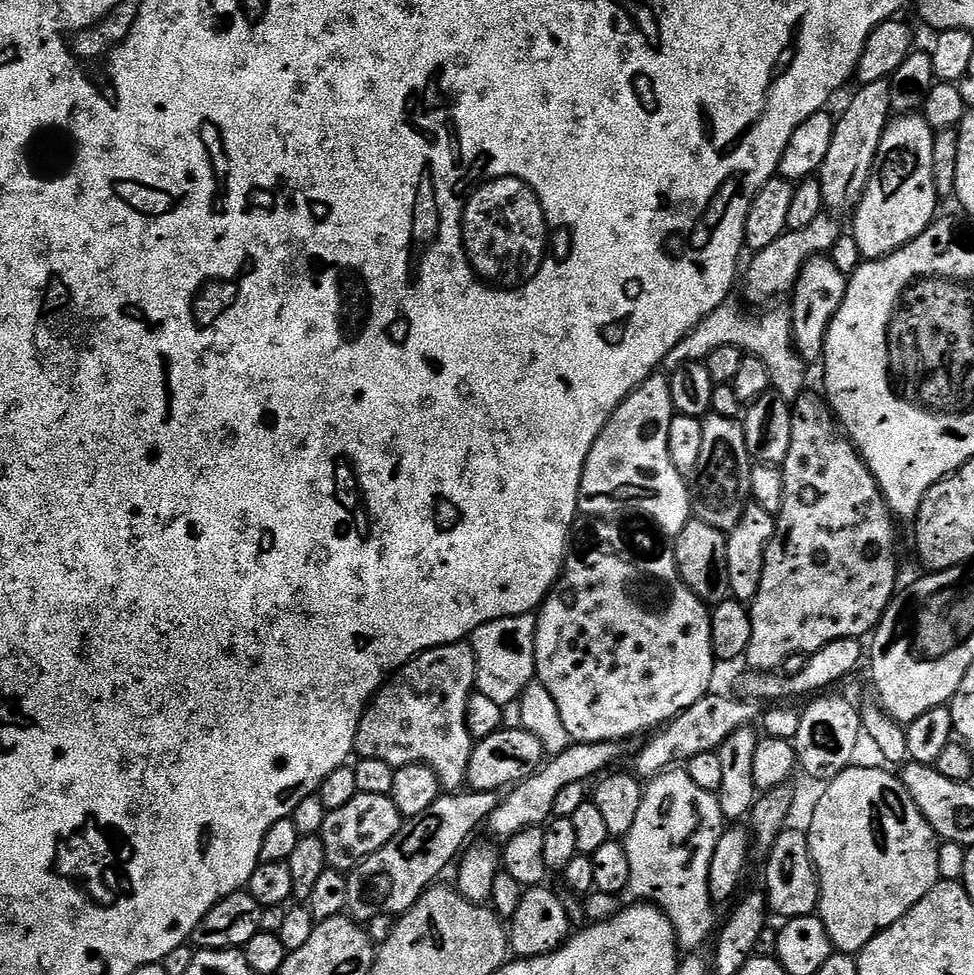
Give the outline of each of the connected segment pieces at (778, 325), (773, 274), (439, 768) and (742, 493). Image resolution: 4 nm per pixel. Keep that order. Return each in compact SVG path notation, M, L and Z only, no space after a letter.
M727 300L724 304L707 315L686 338L680 340L678 346L667 355L665 367L675 370L683 364L702 362L721 346L738 348L747 355L754 355L766 362L766 370L770 370L772 388L783 400L794 402L806 391L804 384L804 368L806 362L796 353L792 336L792 316L789 309L769 309L762 316L748 316L741 308Z
M822 211L810 226L802 226L802 230L792 232L787 238L779 236L770 242L761 252L755 253L748 264L748 273L743 273L742 288L744 284L744 296L752 304L771 305L771 300L776 300L779 296L787 297L791 293L792 287L798 282L798 274L802 266L811 256L822 256L832 251L832 247L838 242L842 233L842 227L835 215Z
M461 642L458 644L444 644L441 648L431 648L428 652L421 652L420 655L409 660L403 668L396 669L394 675L385 680L380 685L380 691L372 697L372 701L368 703L368 709L364 711L364 717L360 720L358 726L358 734L356 735L355 755L361 760L369 760L378 757L382 762L386 762L391 768L398 769L402 766L410 766L411 764L425 764L434 770L434 774L438 774L441 789L444 790L460 790L465 787L468 779L468 767L470 766L470 754L472 753L472 745L474 743L468 723L466 722L466 706L468 699L471 698L476 687L476 659L474 658L474 650L471 643Z
M709 414L702 420L702 455L690 484L692 515L725 534L732 532L752 500L753 458L748 453L744 425L737 418Z

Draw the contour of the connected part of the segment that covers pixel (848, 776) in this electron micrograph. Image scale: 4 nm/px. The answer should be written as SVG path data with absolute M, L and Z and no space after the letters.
M853 766L846 769L842 774L835 776L833 780L827 781L823 785L824 793L817 798L816 805L812 808L812 821L809 822L808 828L806 827L812 864L816 867L816 877L820 879L818 915L820 921L826 926L826 934L832 939L833 949L840 954L860 953L882 930L894 926L894 922L898 922L898 918L902 918L902 914L909 912L940 880L940 875L938 874L938 850L940 849L940 844L935 830L931 828L927 818L922 814L922 810L915 804L914 798L911 797L906 786L903 785L901 777L887 767L879 767L859 768L859 766Z

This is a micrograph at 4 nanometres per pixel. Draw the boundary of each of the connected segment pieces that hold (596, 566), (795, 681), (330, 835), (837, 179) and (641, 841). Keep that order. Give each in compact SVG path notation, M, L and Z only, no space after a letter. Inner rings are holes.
M592 518L581 523L575 529L574 539L568 550L568 559L564 562L564 570L556 585L548 593L538 611L536 618L536 679L554 697L558 706L558 714L562 714L562 723L566 726L566 734L575 743L610 743L612 741L627 742L631 736L639 732L651 733L673 720L679 712L684 712L694 702L709 695L712 675L716 672L718 661L712 652L712 618L709 605L703 604L682 582L678 574L676 549L659 531L648 528L635 528L635 523L628 522L625 528L619 528L612 518Z
M838 638L826 646L819 648L817 652L811 653L807 657L802 670L785 674L783 671L775 672L753 672L745 671L745 676L740 680L739 695L745 700L754 700L765 702L764 700L786 700L788 702L791 696L811 697L813 694L823 693L831 684L836 684L839 680L844 680L860 664L860 659L865 659L866 648L857 638ZM812 692L812 693L811 693Z
M357 792L354 798L350 798L350 802L346 802L346 806L328 813L326 822L318 833L326 846L326 862L329 868L337 868L345 874L357 869L364 860L382 850L398 834L405 821L398 806L394 806L391 796Z
M887 79L861 85L844 114L837 119L830 149L826 152L826 158L823 159L816 178L827 209L834 212L851 211L859 204L877 158L882 134L892 118L891 88Z
M669 770L661 772L659 776L653 776L647 781L644 797L642 798L642 806L638 806L638 818L634 818L634 826L630 826L630 834L623 841L624 849L628 855L630 862L630 882L628 883L628 892L631 893L637 901L655 904L657 908L663 910L666 918L674 926L676 931L676 939L679 947L686 952L696 952L704 943L713 939L714 933L718 928L718 919L716 920L716 912L714 901L710 894L710 858L714 858L714 846L718 846L718 838L724 833L726 821L722 814L722 806L720 805L720 797L717 793L707 792L702 790L702 786L698 786L694 782L694 778L690 778L687 771L684 770Z

